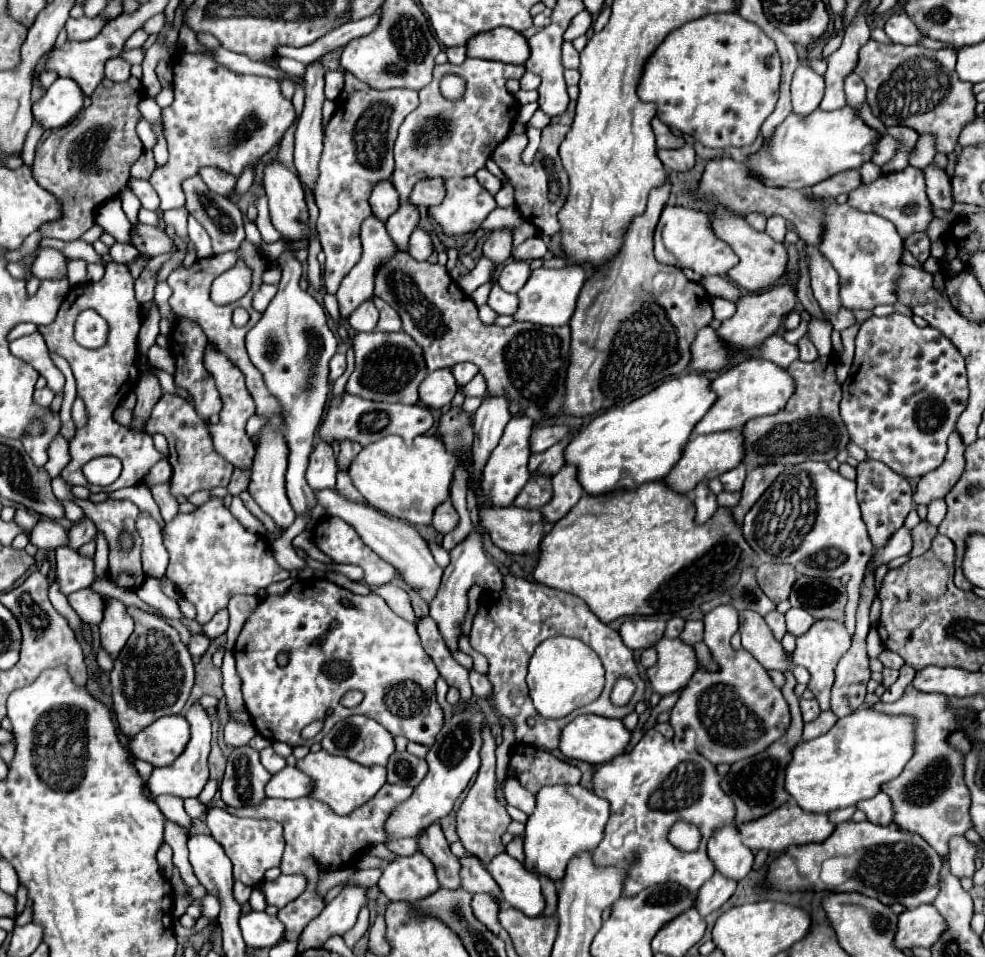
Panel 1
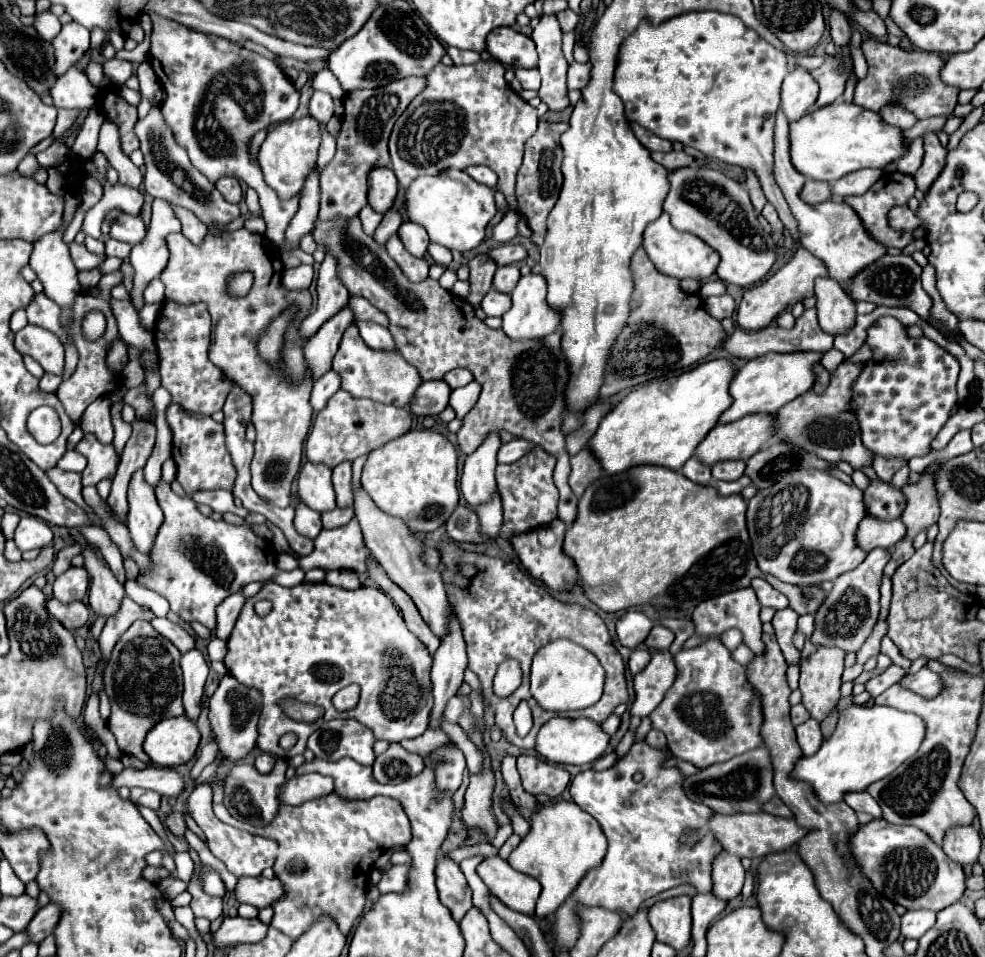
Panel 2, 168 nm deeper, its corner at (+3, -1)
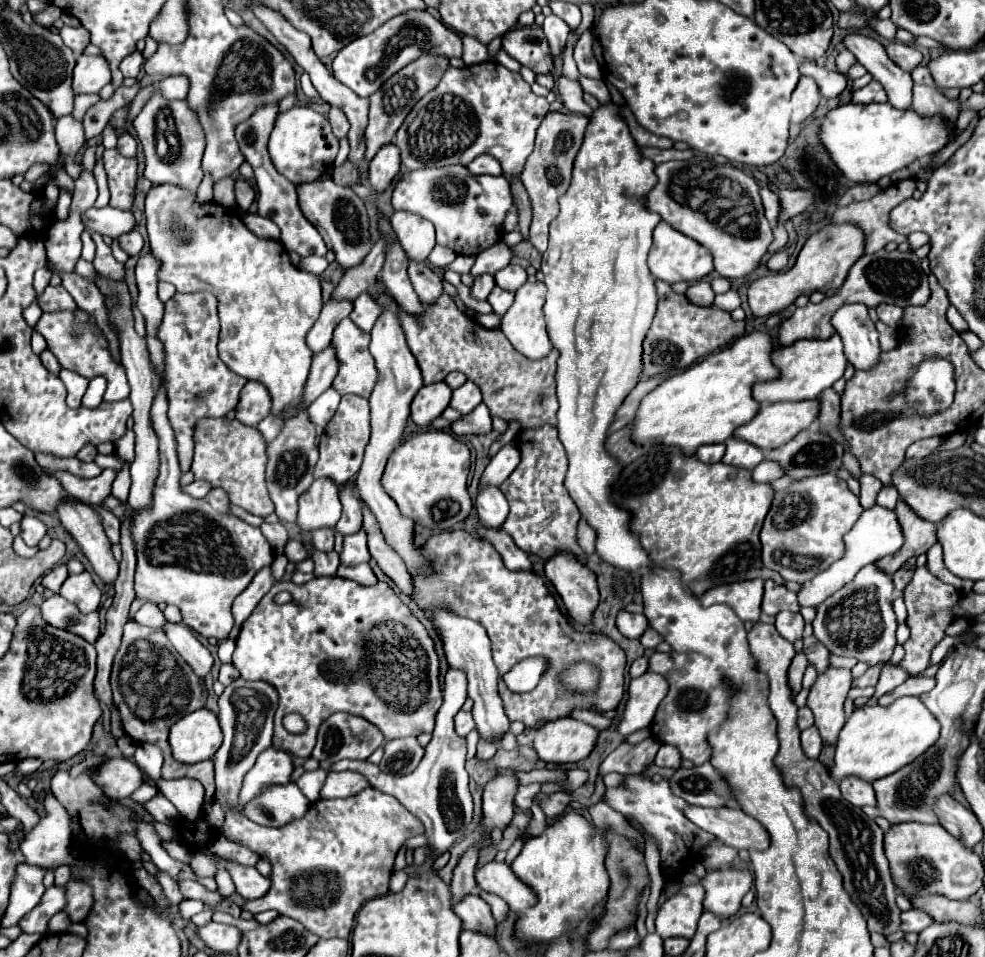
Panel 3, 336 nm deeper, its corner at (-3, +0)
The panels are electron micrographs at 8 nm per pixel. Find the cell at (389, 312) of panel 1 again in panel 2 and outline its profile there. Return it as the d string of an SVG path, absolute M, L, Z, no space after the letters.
M352 297L350 307L354 311L354 321L374 321L378 325L388 327L388 317L380 309L376 309L368 299Z

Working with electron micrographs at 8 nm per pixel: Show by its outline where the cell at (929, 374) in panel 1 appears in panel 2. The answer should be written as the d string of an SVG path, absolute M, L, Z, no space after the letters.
M880 317L872 327L868 327L866 345L870 345L872 349L872 359L864 365L862 373L854 381L850 399L850 411L856 415L856 421L860 425L864 447L874 455L886 459L898 457L904 463L908 463L912 457L928 455L932 451L930 443L952 417L952 409L958 405L956 381L960 363L928 337L910 337L906 327L894 317Z

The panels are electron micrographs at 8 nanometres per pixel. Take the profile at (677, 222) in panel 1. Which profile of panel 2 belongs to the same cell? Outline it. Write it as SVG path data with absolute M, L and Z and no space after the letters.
M662 213L656 221L652 221L646 227L646 231L644 231L644 249L646 249L648 257L652 259L652 263L656 265L656 269L660 273L672 275L672 277L678 277L678 279L684 279L684 277L708 279L716 273L716 267L720 263L720 255L708 243L704 243L700 237L674 229L672 223L670 223L668 213Z

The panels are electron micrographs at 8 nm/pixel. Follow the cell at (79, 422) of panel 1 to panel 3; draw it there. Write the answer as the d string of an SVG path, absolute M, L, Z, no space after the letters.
M126 432L126 436L122 436L122 440L118 440L116 446L116 456L120 460L124 460L126 464L130 464L134 460L134 432Z

